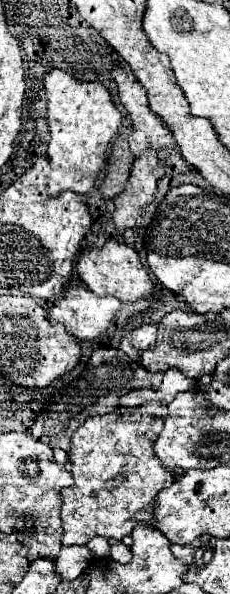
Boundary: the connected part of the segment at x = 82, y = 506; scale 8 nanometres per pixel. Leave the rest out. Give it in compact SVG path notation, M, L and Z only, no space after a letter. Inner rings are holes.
M155 401L137 409L117 407L107 415L89 417L75 431L69 453L75 483L63 489L61 507L61 523L65 529L61 539L63 545L87 545L95 535L105 539L123 539L125 535L131 535L139 521L155 525L153 501L161 489L171 485L173 479L153 451L153 443L161 433L161 419L165 419L165 415L167 405ZM117 477L123 477L123 483L109 489L107 481Z

